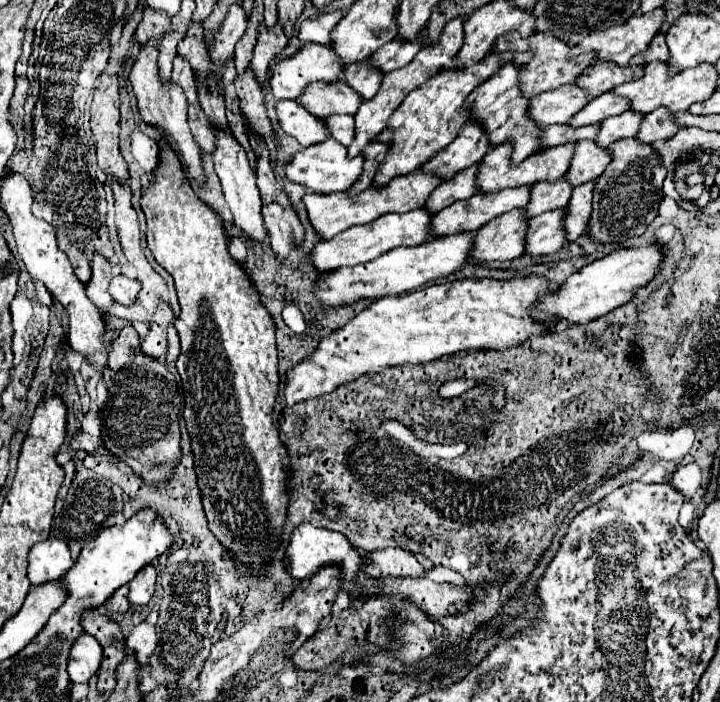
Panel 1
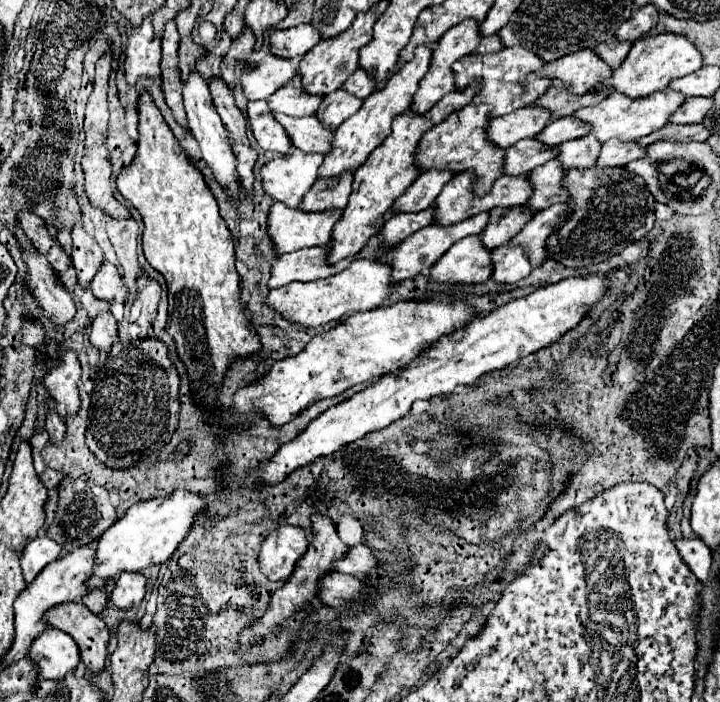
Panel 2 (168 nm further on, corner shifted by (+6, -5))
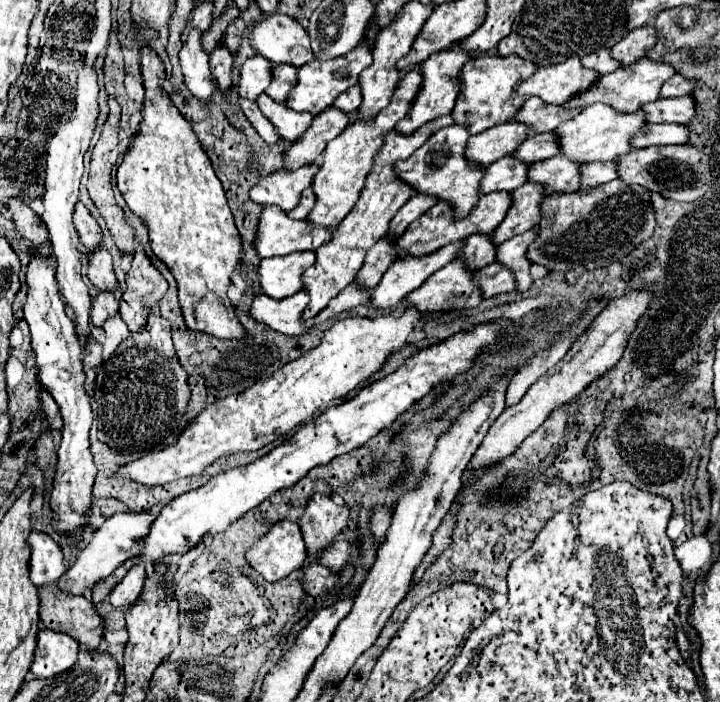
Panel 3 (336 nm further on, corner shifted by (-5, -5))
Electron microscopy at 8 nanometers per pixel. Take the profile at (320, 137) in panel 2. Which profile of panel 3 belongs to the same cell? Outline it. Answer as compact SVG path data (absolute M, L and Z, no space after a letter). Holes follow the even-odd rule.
M260 94L256 102L262 114L288 142L296 142L296 138L300 138L300 134L304 134L304 130L308 130L308 126L312 124L312 114L296 114L296 110L288 110L288 106L274 102L272 98L268 98L268 94Z

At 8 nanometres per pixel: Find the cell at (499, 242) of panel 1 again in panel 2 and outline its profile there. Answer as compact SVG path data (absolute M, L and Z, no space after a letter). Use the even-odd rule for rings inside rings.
M469 236L451 246L431 268L429 278L437 284L479 284L493 272L491 250L485 250L479 236Z

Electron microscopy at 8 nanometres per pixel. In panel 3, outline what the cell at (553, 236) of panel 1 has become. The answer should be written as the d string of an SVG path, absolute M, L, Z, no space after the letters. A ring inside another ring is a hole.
M492 262L484 268L480 268L480 274L476 276L484 298L488 296L496 296L500 292L512 292L516 278L512 274L512 270L508 270L506 266L500 266L500 262Z

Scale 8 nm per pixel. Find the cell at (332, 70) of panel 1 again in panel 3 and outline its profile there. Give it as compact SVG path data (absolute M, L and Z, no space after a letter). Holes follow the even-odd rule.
M254 56L244 62L238 82L238 92L242 98L256 100L260 94L266 92L266 88L272 84L272 62L266 58Z

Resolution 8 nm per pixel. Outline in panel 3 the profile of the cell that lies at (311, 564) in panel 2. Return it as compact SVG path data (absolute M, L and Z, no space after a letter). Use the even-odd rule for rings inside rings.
M314 494L308 502L304 516L300 518L302 536L310 560L320 558L320 554L344 532L348 526L348 506L336 506L332 498Z

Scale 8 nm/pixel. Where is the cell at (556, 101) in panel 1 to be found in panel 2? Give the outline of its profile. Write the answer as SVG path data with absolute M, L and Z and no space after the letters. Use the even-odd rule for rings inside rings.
M527 106L515 110L513 114L493 118L487 126L487 140L497 148L509 148L523 138L535 138L553 118L549 118L547 110L537 110L535 106Z

